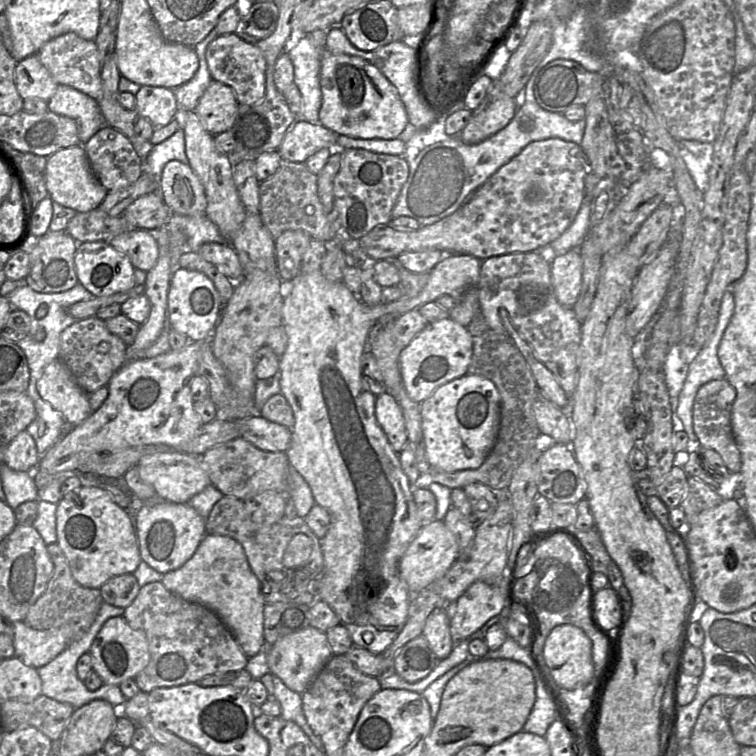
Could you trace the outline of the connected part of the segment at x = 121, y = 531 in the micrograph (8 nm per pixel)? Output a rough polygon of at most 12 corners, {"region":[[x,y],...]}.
{"region":[[103,487],[56,505],[78,584],[100,589],[142,561],[135,522]]}

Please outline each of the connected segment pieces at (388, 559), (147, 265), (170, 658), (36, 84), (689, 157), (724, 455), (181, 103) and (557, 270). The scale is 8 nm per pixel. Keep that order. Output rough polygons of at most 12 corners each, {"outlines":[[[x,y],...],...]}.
{"outlines":[[[443,255],[364,304],[320,270],[283,298],[285,453],[330,515],[312,590],[382,654],[424,523],[361,374],[368,332],[476,286]],[[134,229],[108,242],[135,269],[150,271],[159,256],[154,233]],[[142,586],[123,617],[145,633],[140,691],[246,667],[212,610]],[[37,55],[19,61],[21,98],[48,101],[58,84]],[[677,140],[679,154],[697,189],[709,187],[713,144],[690,153]],[[726,379],[698,390],[693,430],[730,473],[741,470]],[[214,28],[194,46],[199,68],[191,80],[172,89],[180,111],[194,111],[212,81],[206,48]],[[571,250],[550,258],[554,295],[573,307],[582,285],[582,258]]]}

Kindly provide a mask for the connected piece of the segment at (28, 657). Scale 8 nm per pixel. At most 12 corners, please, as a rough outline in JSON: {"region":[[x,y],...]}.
{"region":[[13,623],[15,656],[40,668],[70,644],[70,626]]}

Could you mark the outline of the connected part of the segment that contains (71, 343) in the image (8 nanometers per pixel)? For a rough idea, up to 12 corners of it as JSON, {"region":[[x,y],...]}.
{"region":[[93,316],[60,335],[59,359],[88,394],[126,364],[127,344]]}

